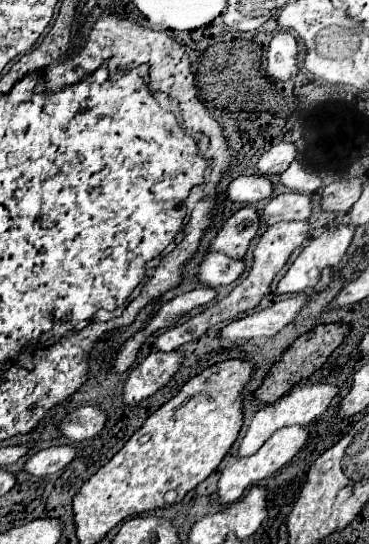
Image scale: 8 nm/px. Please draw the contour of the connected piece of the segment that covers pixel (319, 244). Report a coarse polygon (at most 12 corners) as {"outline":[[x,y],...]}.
{"outline":[[351,225],[309,241],[277,283],[275,295],[315,287],[353,239]]}

